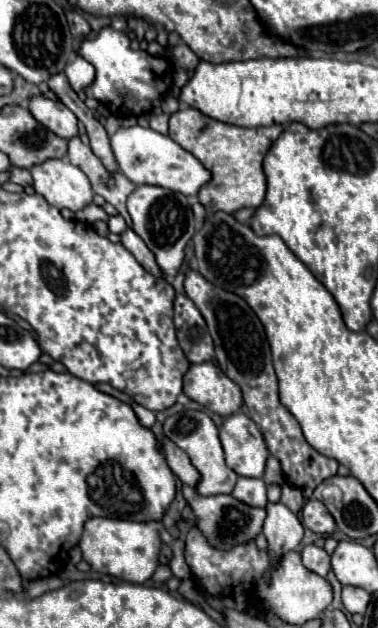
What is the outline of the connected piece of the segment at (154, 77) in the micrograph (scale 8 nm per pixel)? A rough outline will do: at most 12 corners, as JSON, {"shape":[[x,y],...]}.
{"shape":[[112,28],[84,40],[86,96],[140,116],[172,84],[162,58]]}

